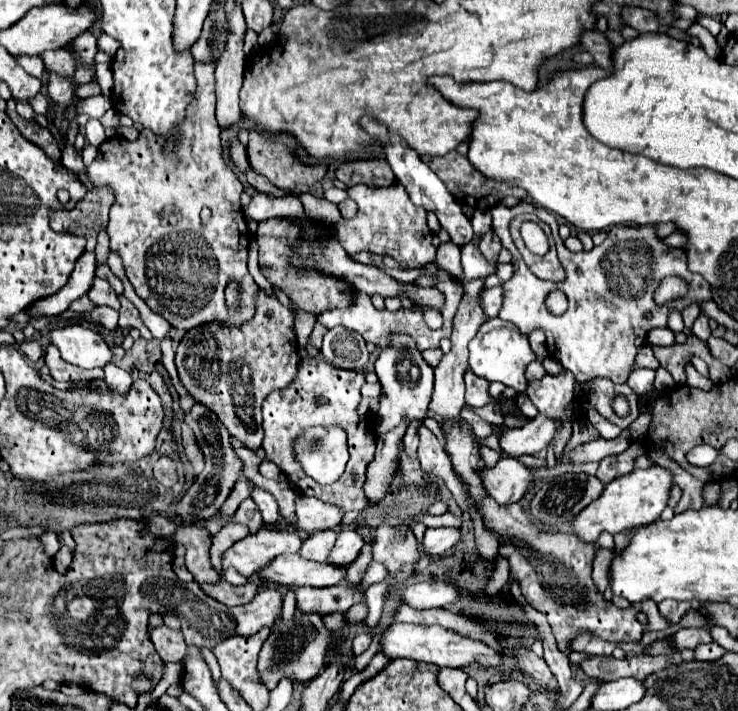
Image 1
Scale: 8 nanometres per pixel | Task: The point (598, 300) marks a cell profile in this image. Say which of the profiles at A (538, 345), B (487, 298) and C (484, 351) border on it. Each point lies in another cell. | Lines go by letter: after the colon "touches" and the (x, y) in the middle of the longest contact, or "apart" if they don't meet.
A: touches (545, 337)
B: touches (502, 300)
C: touches (520, 330)

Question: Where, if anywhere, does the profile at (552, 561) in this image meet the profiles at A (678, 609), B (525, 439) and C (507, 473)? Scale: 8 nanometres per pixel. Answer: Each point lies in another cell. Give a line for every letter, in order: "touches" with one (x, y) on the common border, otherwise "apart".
A: touches (663, 615)
B: apart
C: touches (500, 504)

